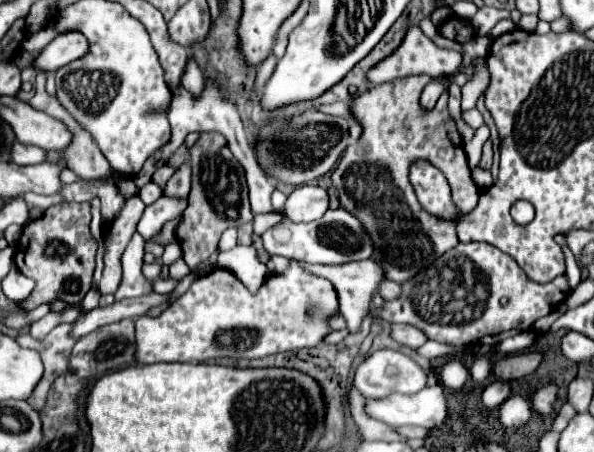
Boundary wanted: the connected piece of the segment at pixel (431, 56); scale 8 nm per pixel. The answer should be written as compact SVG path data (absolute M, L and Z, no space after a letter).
M411 25L401 41L401 45L387 55L385 59L381 59L375 67L371 67L367 71L367 81L371 85L383 83L383 81L391 81L395 77L409 77L409 75L431 75L431 77L441 77L447 73L453 73L459 69L459 51L453 49L445 49L445 47L437 47L427 35L423 35L423 31L417 25Z

